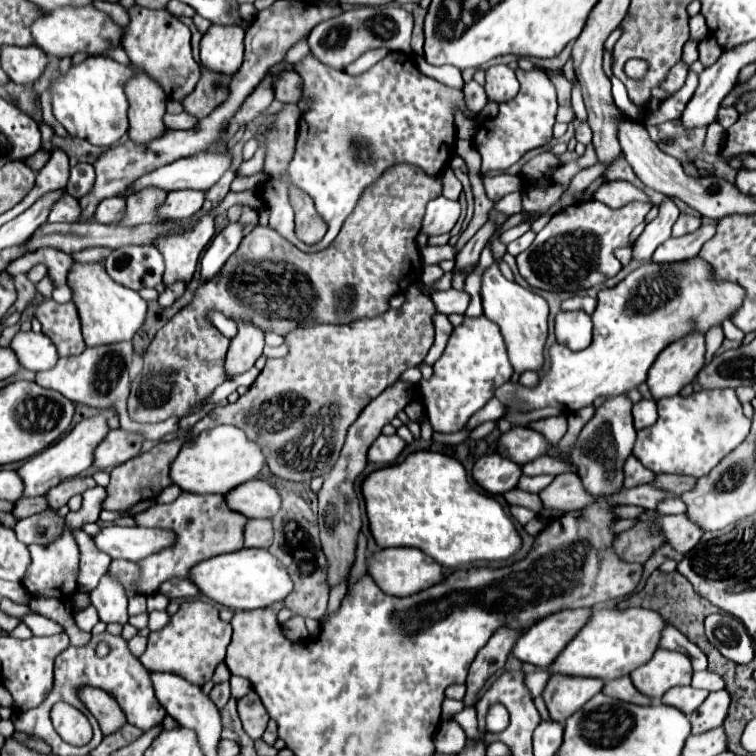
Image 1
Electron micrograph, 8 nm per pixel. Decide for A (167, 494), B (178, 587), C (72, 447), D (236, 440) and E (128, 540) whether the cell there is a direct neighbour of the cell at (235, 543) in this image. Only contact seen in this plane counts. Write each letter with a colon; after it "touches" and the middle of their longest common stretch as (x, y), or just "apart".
A: touches (169, 502)
B: touches (173, 578)
C: apart
D: touches (205, 493)
E: touches (156, 528)

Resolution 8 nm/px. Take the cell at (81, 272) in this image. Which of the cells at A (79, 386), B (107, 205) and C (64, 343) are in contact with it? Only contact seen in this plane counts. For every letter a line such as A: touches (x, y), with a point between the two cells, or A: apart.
A: touches (109, 344)
B: apart
C: touches (80, 322)

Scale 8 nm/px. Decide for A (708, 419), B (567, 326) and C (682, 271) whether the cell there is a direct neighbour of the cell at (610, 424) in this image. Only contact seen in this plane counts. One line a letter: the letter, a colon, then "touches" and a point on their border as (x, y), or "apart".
A: touches (634, 442)
B: apart
C: touches (616, 394)

